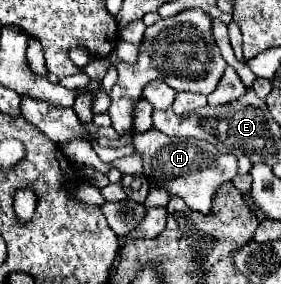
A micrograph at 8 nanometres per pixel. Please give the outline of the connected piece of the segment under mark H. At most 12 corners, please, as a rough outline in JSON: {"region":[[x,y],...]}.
{"region":[[135,134],[149,182],[211,212],[239,172],[205,140]]}

